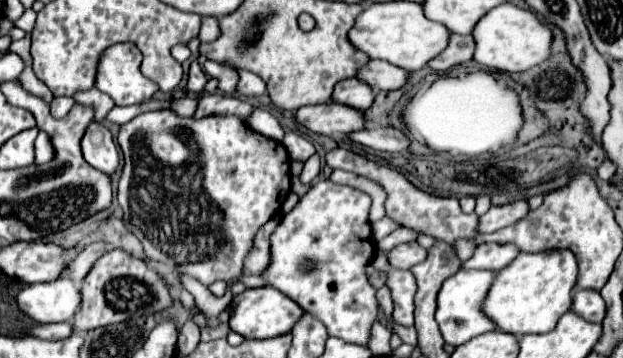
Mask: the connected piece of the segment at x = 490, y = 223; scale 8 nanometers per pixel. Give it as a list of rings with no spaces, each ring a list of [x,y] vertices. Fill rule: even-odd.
[[[516,201],[510,205],[502,205],[502,207],[490,207],[490,211],[480,217],[476,231],[478,233],[490,233],[490,231],[502,229],[506,225],[512,225],[514,221],[518,221],[526,213],[528,213],[526,201]]]

